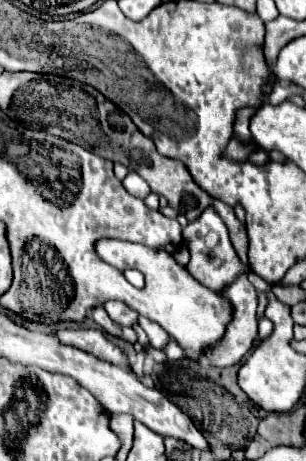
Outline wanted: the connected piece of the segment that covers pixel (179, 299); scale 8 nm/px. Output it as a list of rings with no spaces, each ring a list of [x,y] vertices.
[[[110,238],[100,239],[95,249],[103,261],[121,271],[130,267],[144,273],[146,291],[150,289],[150,293],[136,293],[132,297],[132,303],[128,305],[136,309],[140,315],[156,321],[170,337],[178,341],[180,347],[192,353],[192,359],[198,359],[198,355],[208,345],[214,345],[222,339],[224,329],[232,319],[232,305],[222,295],[210,291],[208,287],[192,279],[188,269],[184,265],[178,265],[170,253]]]

